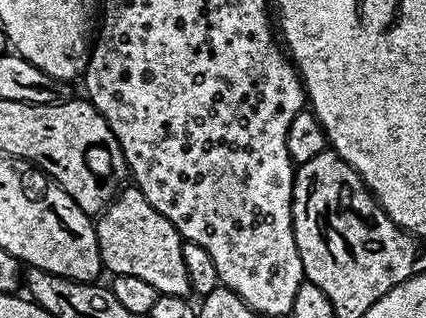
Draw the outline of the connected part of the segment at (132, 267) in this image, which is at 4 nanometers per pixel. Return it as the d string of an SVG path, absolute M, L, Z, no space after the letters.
M127 186L126 192L119 194L111 202L110 206L97 216L96 230L98 233L98 248L102 258L102 266L111 276L131 275L132 277L141 277L142 280L148 281L152 289L156 289L159 295L185 295L191 294L190 282L188 281L188 269L184 269L184 253L182 244L184 242L178 230L152 205L137 187Z

